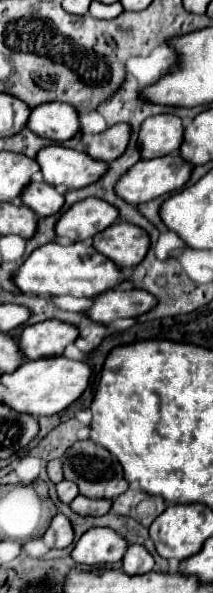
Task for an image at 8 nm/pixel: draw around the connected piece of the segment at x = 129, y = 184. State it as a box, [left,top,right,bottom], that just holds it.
[115,153,193,205]

